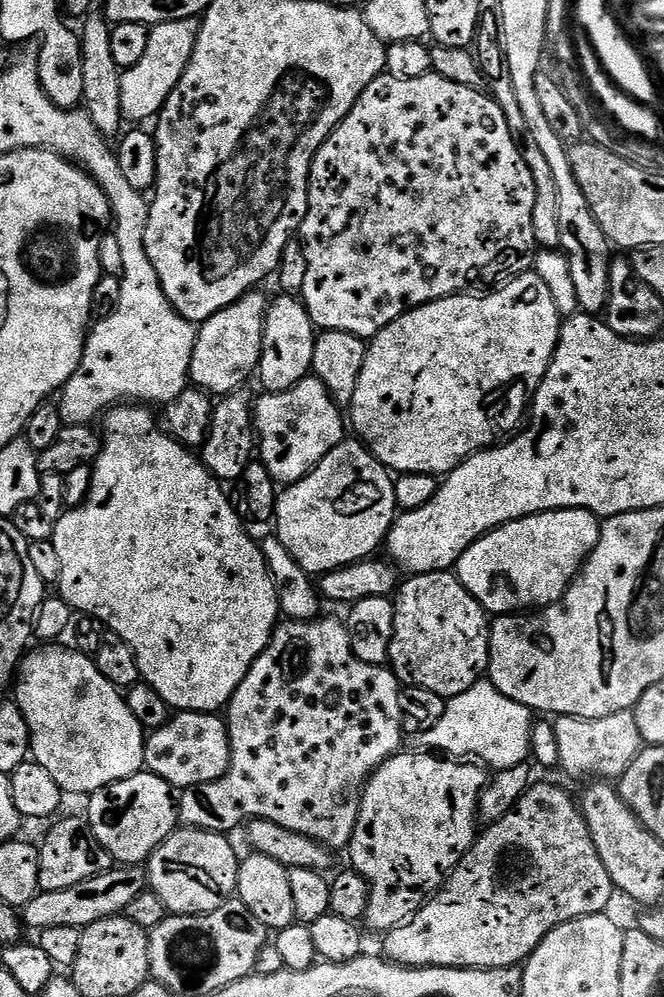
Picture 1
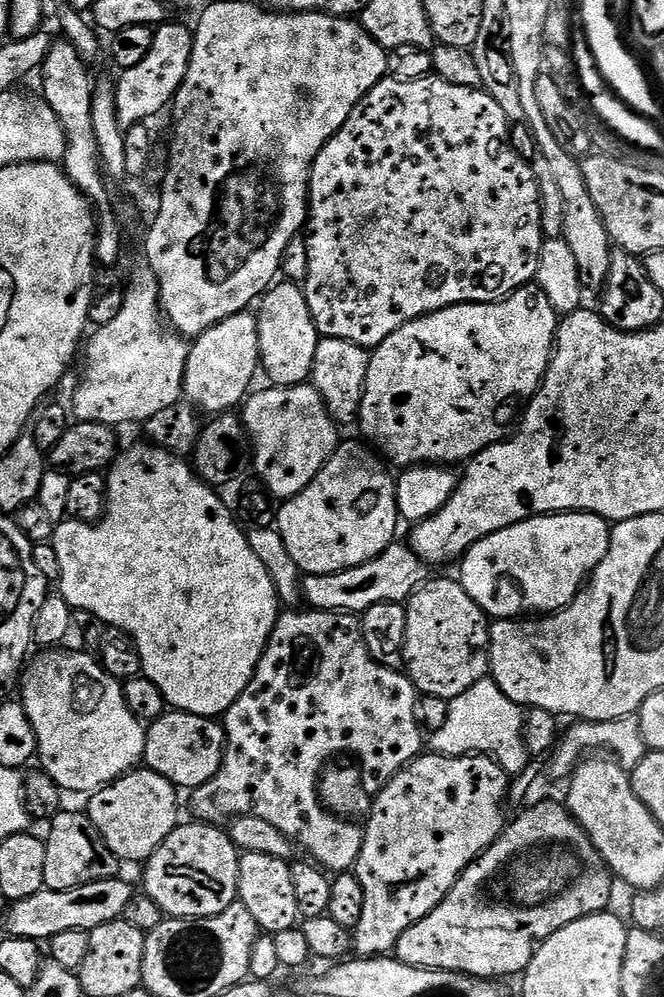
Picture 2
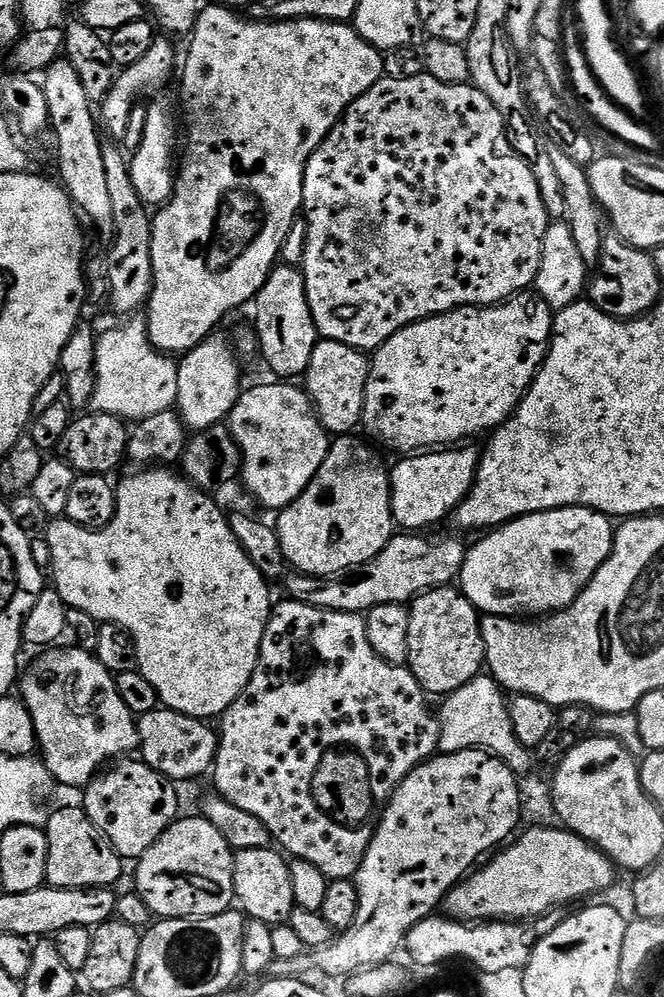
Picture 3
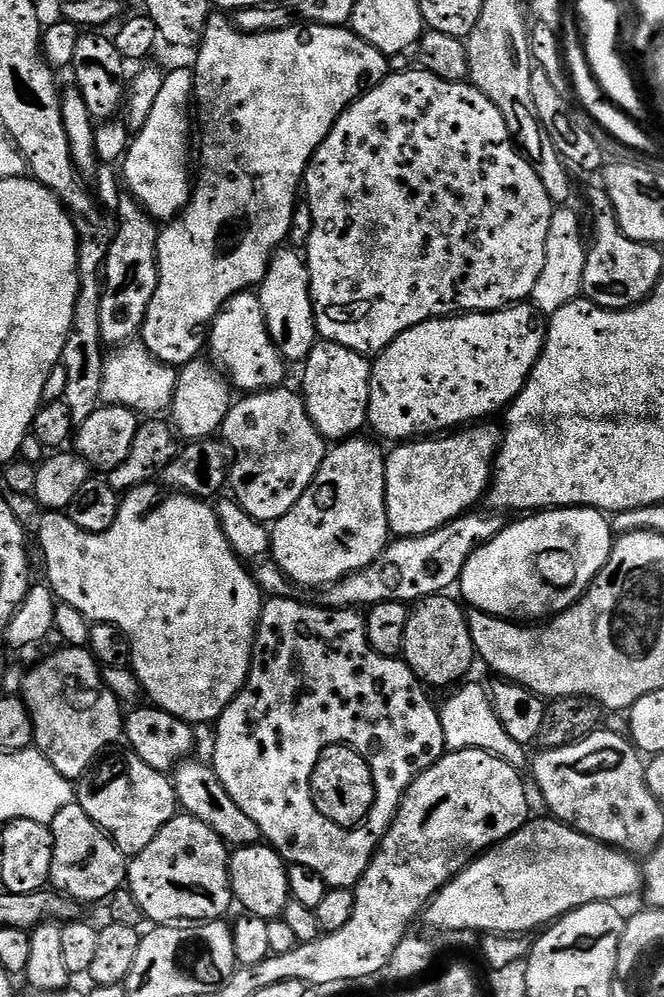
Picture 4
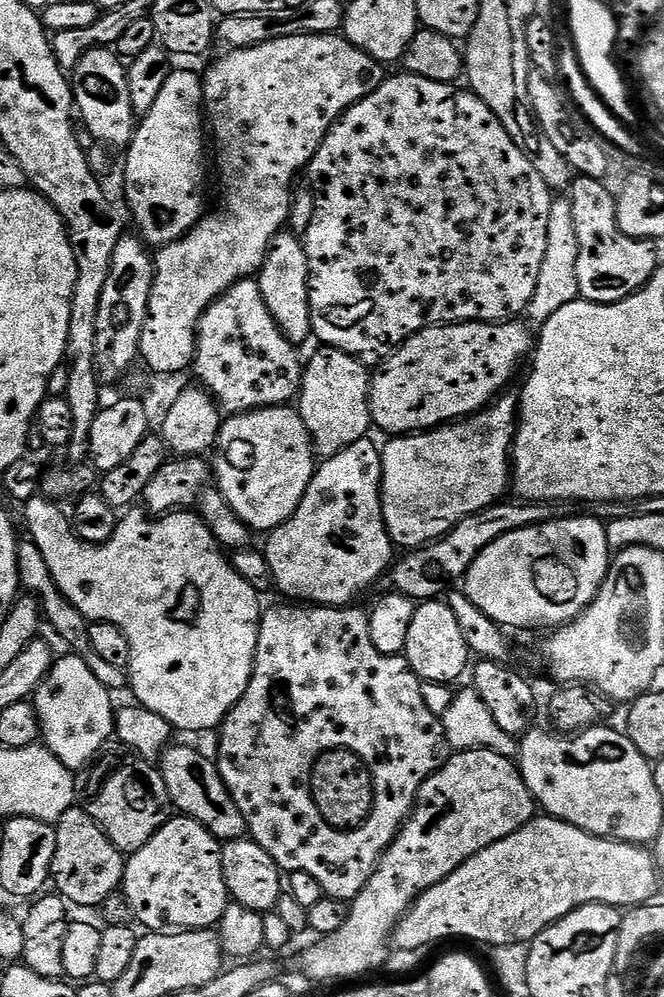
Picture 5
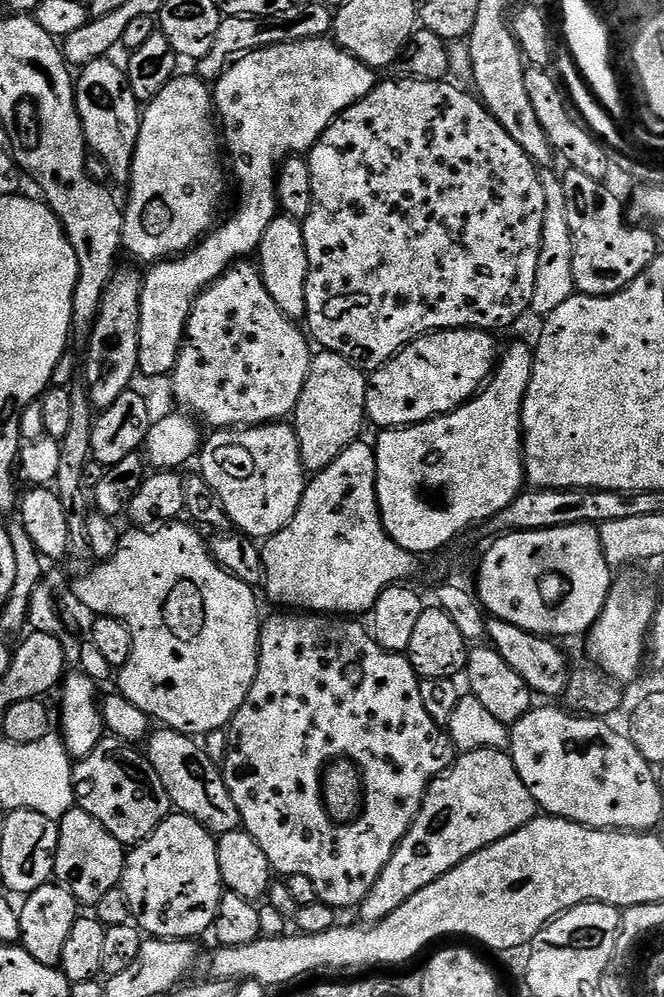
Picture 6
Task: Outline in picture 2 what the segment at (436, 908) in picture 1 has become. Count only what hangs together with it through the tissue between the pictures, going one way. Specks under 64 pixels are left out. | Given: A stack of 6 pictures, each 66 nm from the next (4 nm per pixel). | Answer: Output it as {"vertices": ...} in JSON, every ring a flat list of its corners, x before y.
{"vertices":[[544,800,533,808,527,808,513,824,511,821,505,827,488,849,480,853,475,864,466,866,444,901,430,910,422,922,414,922,414,926,410,926,410,930,398,938,394,949,395,959,415,968,447,970,473,978,519,977,528,969,536,949,546,942,546,938,558,934,558,930,570,926,570,922,578,922,584,916,592,916,609,907,614,877,600,866,589,872,580,872,559,894,531,906,521,906,516,902,495,904,484,897,484,887,504,867,505,871,517,858,531,853,528,852,531,848,543,849,540,848,543,844,567,846,583,863,584,860,588,864,597,863,595,846,563,803]]}

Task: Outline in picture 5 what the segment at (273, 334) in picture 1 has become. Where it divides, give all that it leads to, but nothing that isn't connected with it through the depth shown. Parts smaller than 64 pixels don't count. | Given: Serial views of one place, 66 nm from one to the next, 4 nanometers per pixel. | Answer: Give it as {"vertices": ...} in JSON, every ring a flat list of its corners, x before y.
{"vertices":[[281,231,268,246,268,255,258,273,258,283,262,298,282,334,294,345,303,345,304,339,312,336,312,315,308,301,308,259,299,235,291,231]]}

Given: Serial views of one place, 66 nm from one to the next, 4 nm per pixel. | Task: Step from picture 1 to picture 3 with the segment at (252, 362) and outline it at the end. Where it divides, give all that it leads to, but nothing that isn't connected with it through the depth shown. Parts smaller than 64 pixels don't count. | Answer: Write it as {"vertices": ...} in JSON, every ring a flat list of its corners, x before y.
{"vertices":[[220,334,209,336,194,350,183,353,178,364,178,398,175,411,184,419,185,428,193,433,204,432,216,424,225,423,231,417,242,391,240,364,236,359,238,353,235,347,229,341,227,344]]}

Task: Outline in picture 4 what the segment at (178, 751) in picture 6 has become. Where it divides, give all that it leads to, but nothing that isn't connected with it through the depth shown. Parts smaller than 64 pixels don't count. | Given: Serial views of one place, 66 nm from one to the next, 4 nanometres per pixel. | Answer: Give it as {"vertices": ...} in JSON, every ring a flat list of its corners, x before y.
{"vertices":[[187,760,177,765,173,776,173,788,176,792,176,799,179,807,194,819,202,822,203,825,210,827,231,847,244,847,254,845,261,841,261,834,254,820,247,818,242,810,238,809,237,804,225,792,221,780,217,777,215,769,207,763,194,762]]}

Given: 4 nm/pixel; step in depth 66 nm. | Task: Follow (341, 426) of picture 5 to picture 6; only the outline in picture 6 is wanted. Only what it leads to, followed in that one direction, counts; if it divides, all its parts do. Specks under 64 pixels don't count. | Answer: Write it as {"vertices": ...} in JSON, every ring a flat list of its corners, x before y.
{"vertices":[[320,350,312,357,306,386,302,386,302,398,298,398,294,413,294,427,298,438,298,450,302,454,304,471,315,474,326,470,346,446,361,439,360,431,366,425,366,394,368,376,342,354]]}

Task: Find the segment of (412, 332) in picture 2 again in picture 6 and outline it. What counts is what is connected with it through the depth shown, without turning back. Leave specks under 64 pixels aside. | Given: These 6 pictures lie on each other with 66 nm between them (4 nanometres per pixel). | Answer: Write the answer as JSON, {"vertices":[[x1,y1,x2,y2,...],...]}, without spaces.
{"vertices":[[445,328,443,332,430,332,419,336,403,348,397,356,380,365,368,376,366,394,367,419,377,424,377,429,402,428,409,424,421,424,436,416,445,416,455,408,461,408,488,383,497,363,498,348,491,331,483,328]]}

